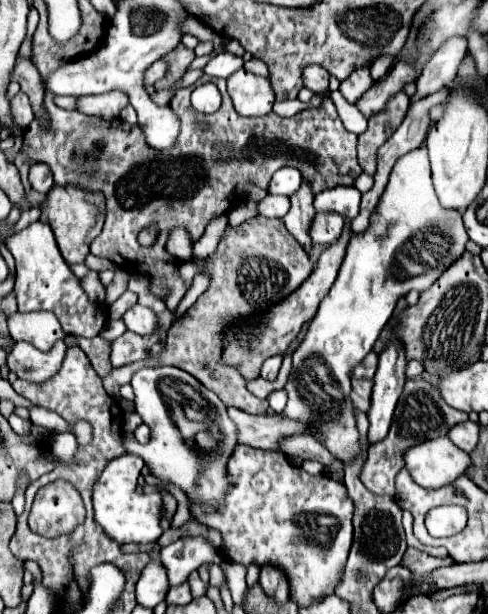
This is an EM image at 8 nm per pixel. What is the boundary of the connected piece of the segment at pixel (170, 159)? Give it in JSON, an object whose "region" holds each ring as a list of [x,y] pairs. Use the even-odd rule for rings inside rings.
{"region":[[[203,75],[194,86],[180,88],[170,102],[170,106],[176,110],[176,114],[182,120],[182,130],[180,130],[180,138],[178,138],[176,146],[172,150],[166,150],[164,154],[152,150],[146,144],[144,134],[138,126],[130,126],[118,118],[104,120],[104,118],[84,116],[80,112],[74,112],[74,110],[62,110],[52,102],[52,94],[46,94],[46,98],[44,98],[44,110],[48,114],[48,120],[34,120],[28,126],[28,130],[24,132],[24,146],[22,146],[22,152],[26,152],[26,158],[30,158],[32,164],[44,162],[50,166],[56,186],[70,184],[70,186],[82,188],[82,184],[86,184],[84,178],[80,178],[80,174],[76,174],[76,170],[72,170],[72,162],[68,162],[68,154],[72,154],[72,150],[88,150],[94,158],[98,158],[100,178],[96,178],[96,182],[90,182],[92,186],[86,192],[102,192],[104,194],[104,198],[106,198],[106,222],[104,222],[100,236],[96,236],[94,242],[90,244],[90,252],[98,258],[108,258],[108,260],[116,262],[120,268],[126,268],[128,272],[140,272],[140,274],[150,272],[154,276],[164,276],[166,284],[170,288],[170,296],[166,298],[168,310],[174,310],[178,306],[178,302],[182,300],[182,296],[186,294],[186,286],[178,278],[178,262],[172,262],[172,258],[168,258],[168,254],[164,254],[164,238],[168,236],[168,230],[172,230],[172,226],[176,222],[180,222],[180,226],[188,226],[192,240],[198,240],[204,234],[206,224],[224,212],[224,200],[234,190],[242,198],[244,184],[250,180],[254,184],[258,184],[260,188],[266,188],[274,170],[284,168],[284,166],[298,168],[302,172],[302,176],[310,180],[316,194],[320,190],[328,190],[328,188],[336,188],[336,186],[352,186],[354,180],[362,174],[358,160],[356,160],[356,138],[358,136],[344,128],[330,96],[324,96],[322,104],[318,108],[306,108],[292,118],[280,118],[274,112],[260,116],[260,118],[244,118],[244,116],[236,114],[232,100],[226,94],[225,79],[210,78],[210,76]],[[204,82],[214,82],[222,94],[222,106],[214,114],[202,114],[202,112],[194,110],[190,104],[192,88],[198,84],[204,84]],[[198,120],[208,122],[210,130],[198,132],[194,128],[194,122],[198,122]],[[222,142],[230,142],[234,146],[234,158],[230,162],[222,160],[222,156],[214,156],[214,148]],[[154,224],[158,228],[156,242],[150,248],[140,246],[138,234],[144,228],[154,226]]]}

